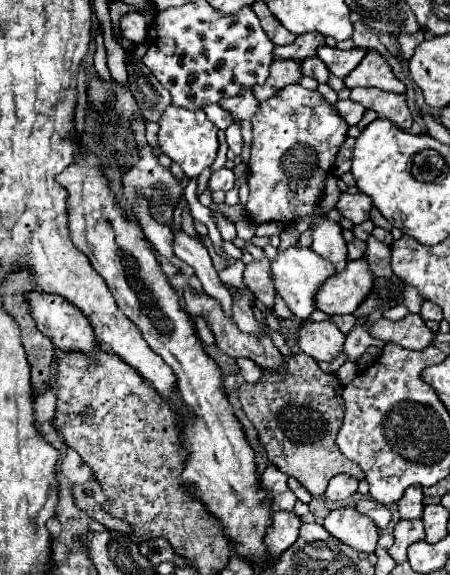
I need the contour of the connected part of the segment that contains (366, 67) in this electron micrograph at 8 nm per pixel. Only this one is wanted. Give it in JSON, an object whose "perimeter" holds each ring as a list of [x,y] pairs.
{"perimeter":[[[368,50],[366,56],[362,58],[362,64],[358,64],[358,68],[354,68],[354,72],[350,72],[350,76],[344,78],[346,88],[364,88],[364,86],[374,86],[386,92],[396,92],[396,94],[404,94],[406,86],[402,80],[398,80],[388,64],[388,60],[378,52],[378,50]]]}

